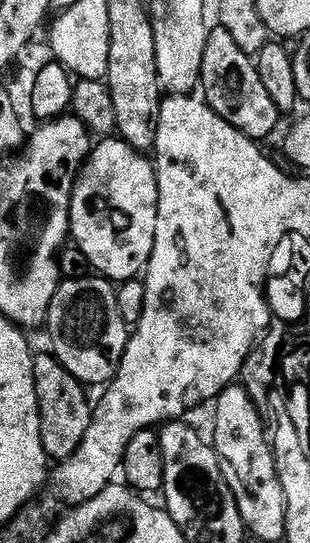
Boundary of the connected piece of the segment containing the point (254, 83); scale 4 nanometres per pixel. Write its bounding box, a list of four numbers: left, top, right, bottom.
[198,26,282,141]

